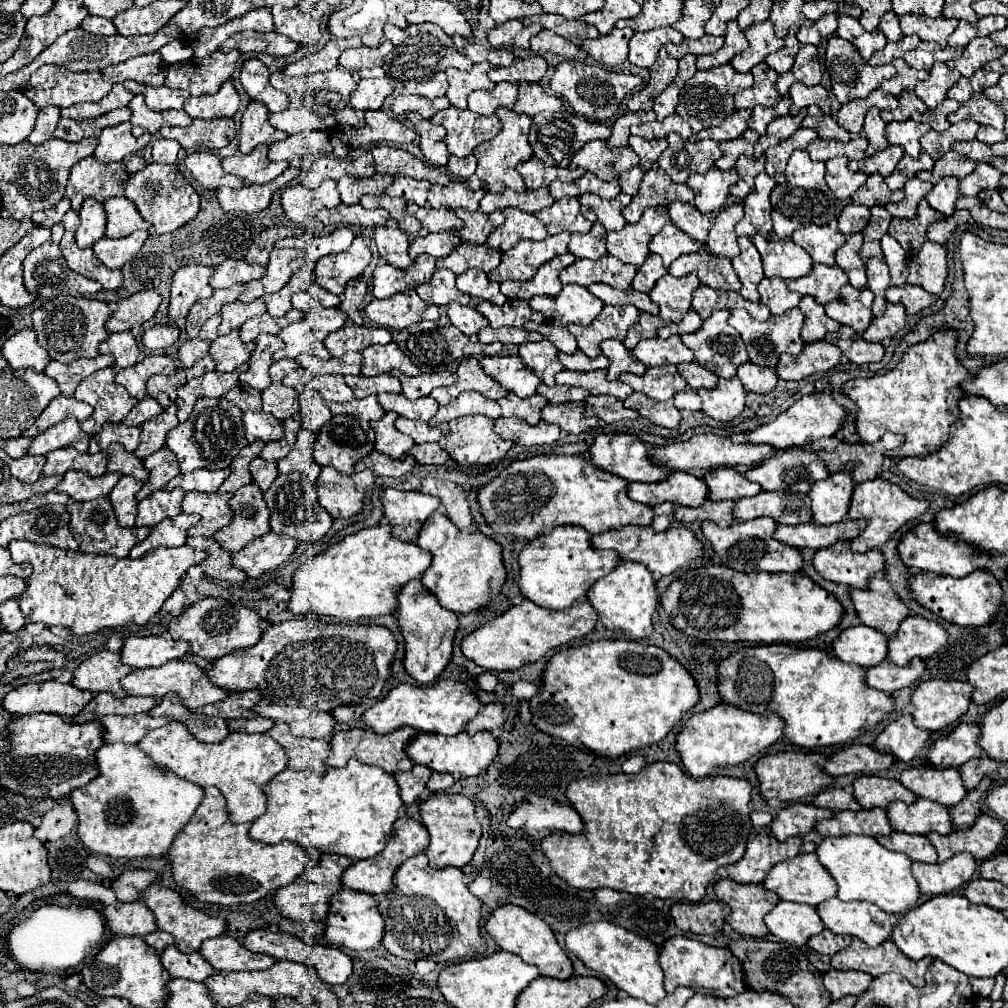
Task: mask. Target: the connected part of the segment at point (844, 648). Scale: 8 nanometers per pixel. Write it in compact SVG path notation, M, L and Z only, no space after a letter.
M856 625L840 633L832 643L838 659L846 663L856 663L862 667L876 667L888 659L888 637L874 627Z

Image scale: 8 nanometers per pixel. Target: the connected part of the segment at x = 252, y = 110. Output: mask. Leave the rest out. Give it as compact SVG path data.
M252 101L244 115L242 115L242 127L240 127L240 139L238 149L240 153L252 151L260 143L272 143L274 127L268 123L268 109L264 103Z

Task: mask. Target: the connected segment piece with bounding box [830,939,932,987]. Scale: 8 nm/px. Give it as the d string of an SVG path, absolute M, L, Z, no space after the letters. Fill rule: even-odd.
M852 939L852 943L844 951L838 951L830 959L830 963L834 969L864 971L874 977L888 971L896 971L904 975L914 987L922 987L924 973L928 971L932 957L912 961L904 953L900 953L900 949L892 943L892 939L886 939L878 947L868 947L866 943L862 943L862 939Z

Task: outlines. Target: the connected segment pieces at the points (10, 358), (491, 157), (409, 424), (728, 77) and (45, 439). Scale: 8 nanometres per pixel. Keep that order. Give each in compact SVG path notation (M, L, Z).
M32 329L20 331L8 339L8 343L2 347L2 355L12 369L32 367L36 371L44 371L44 367L50 363L48 353L38 345L36 333Z
M500 107L496 111L496 115L500 117L502 121L502 131L492 139L492 141L486 141L486 143L480 143L476 149L474 149L474 155L478 159L478 167L476 167L476 173L466 181L468 187L472 189L480 189L480 187L488 187L488 191L504 191L504 189L514 189L514 191L524 191L524 181L520 179L518 171L516 171L516 165L530 159L532 157L532 147L528 143L528 129L530 129L530 117L524 115L524 113L516 113L516 111L510 111L510 109L504 109Z
M404 417L396 419L396 429L400 433L410 435L416 443L428 443L428 441L438 441L444 433L438 427L430 427L424 421L408 421Z
M730 63L724 67L708 69L708 71L698 71L698 75L694 75L684 85L676 113L680 113L680 117L684 117L684 121L690 123L694 133L712 125L720 125L726 117L734 113L734 95L752 85L754 85L752 73L738 73Z
M64 419L62 423L46 429L38 437L34 437L28 453L30 455L46 455L48 451L62 449L62 447L76 447L80 453L86 453L90 435L80 429L76 419Z

